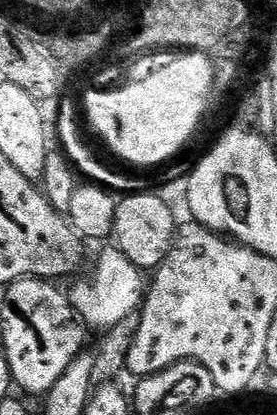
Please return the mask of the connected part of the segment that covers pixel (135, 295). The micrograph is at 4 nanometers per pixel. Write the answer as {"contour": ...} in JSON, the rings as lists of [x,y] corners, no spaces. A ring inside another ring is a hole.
{"contour":[[[106,244],[96,264],[94,278],[77,277],[72,288],[67,291],[71,306],[78,312],[81,321],[89,328],[105,332],[122,322],[126,316],[137,311],[146,297],[146,278],[120,248],[114,244]]]}

